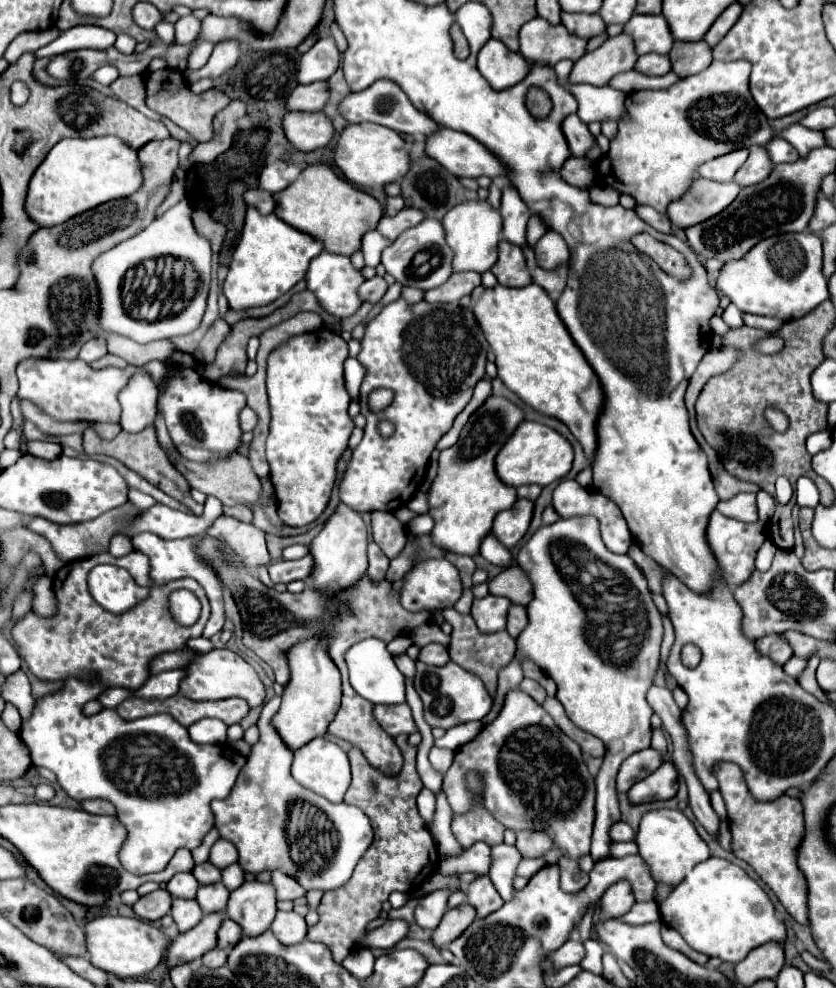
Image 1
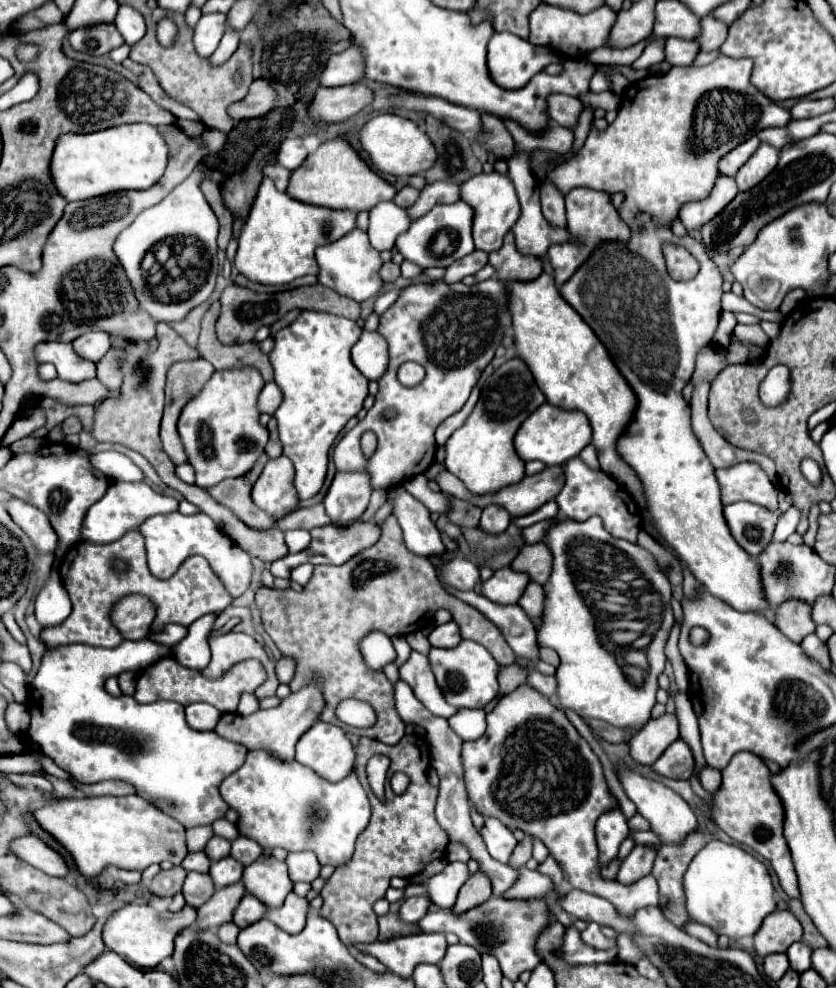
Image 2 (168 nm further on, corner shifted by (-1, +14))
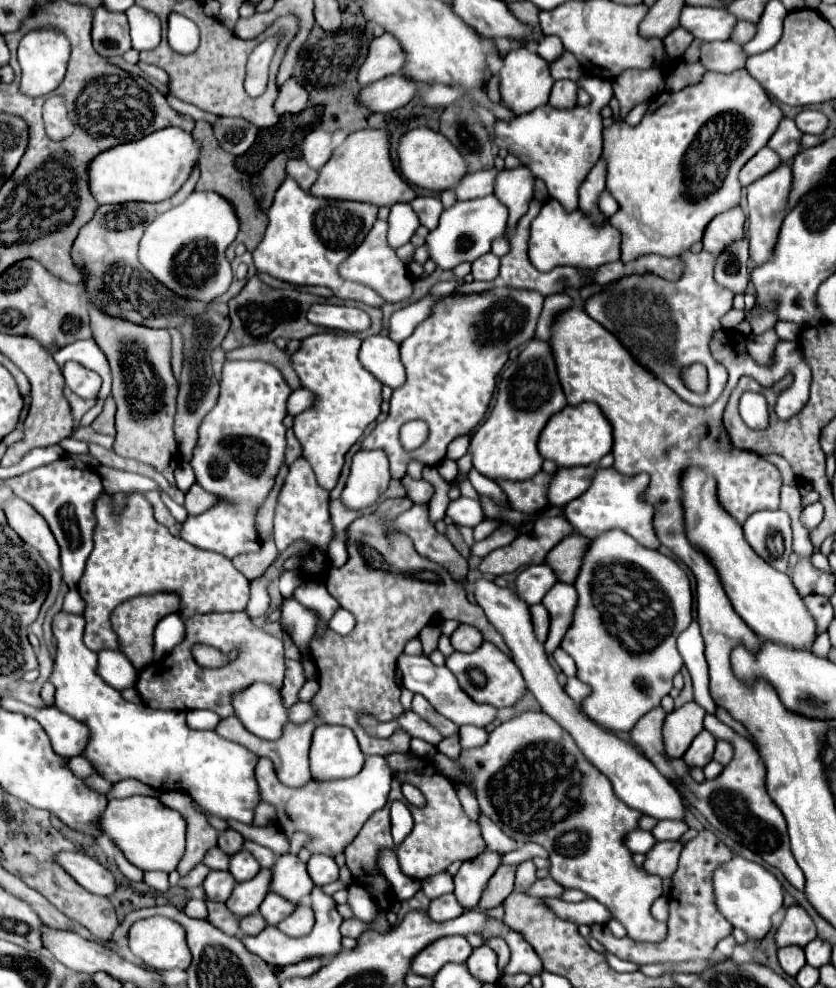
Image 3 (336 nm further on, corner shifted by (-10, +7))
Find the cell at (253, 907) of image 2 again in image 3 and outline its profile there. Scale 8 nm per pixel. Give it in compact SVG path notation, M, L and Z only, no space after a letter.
M270 891L260 905L260 915L264 917L264 921L268 925L278 925L284 917L288 917L294 911L294 907L296 907L294 903L286 901L284 897Z

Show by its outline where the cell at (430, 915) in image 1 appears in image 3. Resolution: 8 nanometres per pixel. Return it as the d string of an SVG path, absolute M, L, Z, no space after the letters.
M484 851L480 857L474 857L470 861L464 861L460 871L454 875L454 895L460 899L460 905L464 909L474 909L482 889L486 887L488 879L494 875L496 867L500 865L500 853Z

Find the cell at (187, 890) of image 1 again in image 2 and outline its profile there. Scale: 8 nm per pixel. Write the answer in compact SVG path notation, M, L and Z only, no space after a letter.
M189 852L185 856L185 860L181 862L181 866L185 870L195 870L195 872L209 872L209 866L211 866L211 860L207 858L205 852Z

